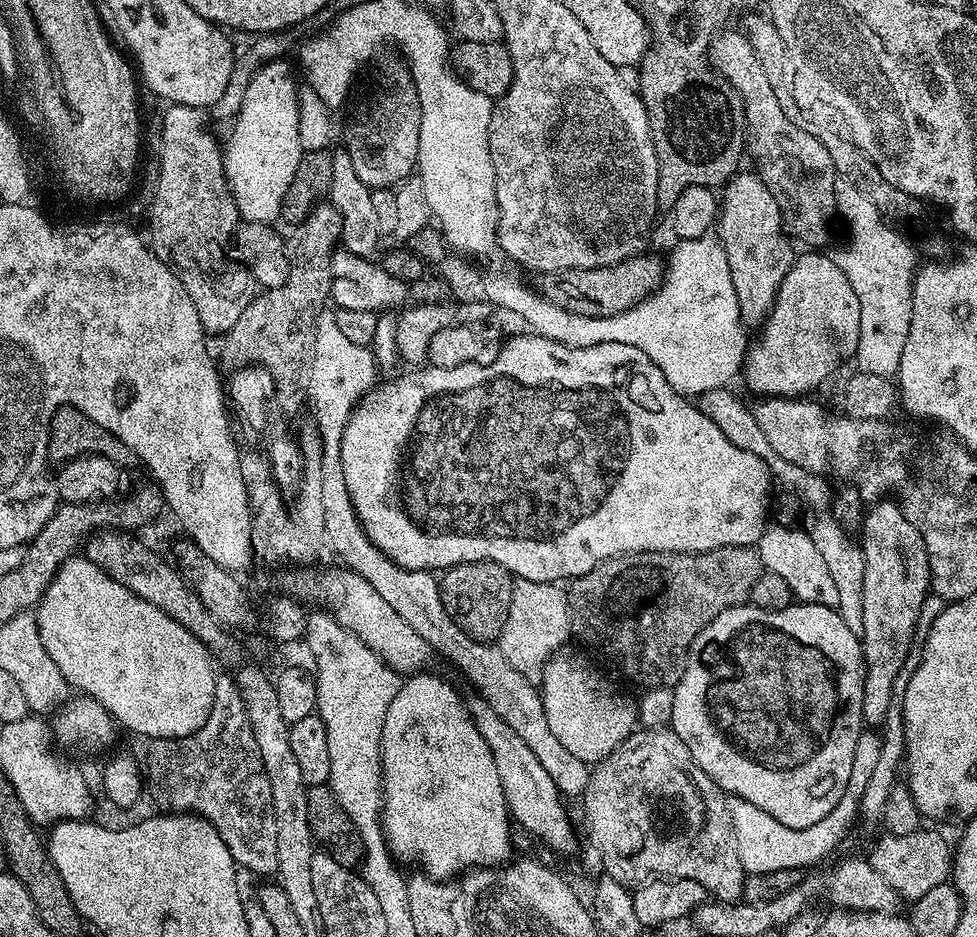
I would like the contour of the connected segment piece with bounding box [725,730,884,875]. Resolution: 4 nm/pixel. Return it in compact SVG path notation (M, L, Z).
M861 731L858 743L854 746L854 761L850 768L847 790L838 800L837 806L834 806L834 810L812 827L783 826L753 803L736 797L726 797L725 813L728 815L734 846L745 873L751 875L774 873L782 869L809 869L812 865L826 859L843 842L856 820L862 802L861 797L867 792L868 786L873 785L874 771L877 770L883 744L883 737L877 731Z

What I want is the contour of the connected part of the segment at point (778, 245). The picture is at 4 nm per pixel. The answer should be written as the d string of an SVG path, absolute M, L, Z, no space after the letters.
M737 171L723 189L718 233L726 250L732 288L738 294L740 318L745 329L756 330L767 320L774 306L778 290L792 268L794 251L774 194L755 171L744 171Z

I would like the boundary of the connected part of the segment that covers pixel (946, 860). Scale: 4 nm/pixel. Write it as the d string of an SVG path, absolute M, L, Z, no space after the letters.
M911 832L905 836L893 836L884 834L884 837L872 848L872 853L866 856L868 863L894 886L894 890L905 901L911 902L922 898L934 886L942 886L949 883L952 875L953 849L936 832Z

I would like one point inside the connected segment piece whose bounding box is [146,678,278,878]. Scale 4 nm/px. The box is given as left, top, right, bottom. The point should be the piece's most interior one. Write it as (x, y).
(216, 773)

